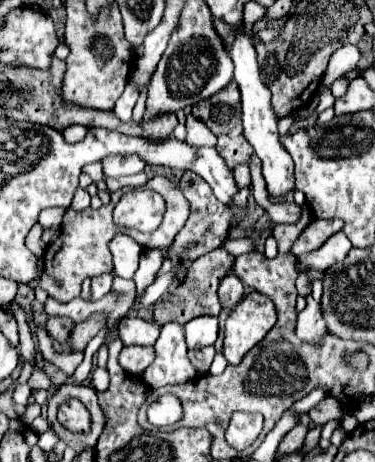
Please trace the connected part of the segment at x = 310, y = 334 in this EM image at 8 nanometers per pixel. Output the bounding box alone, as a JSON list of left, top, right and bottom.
[296,294,326,344]

